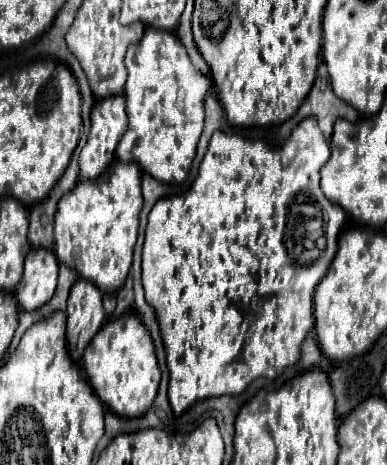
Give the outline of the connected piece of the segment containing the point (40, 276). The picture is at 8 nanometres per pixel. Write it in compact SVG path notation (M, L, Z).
M32 249L26 255L24 277L16 289L18 305L26 311L40 309L56 291L58 259L48 249Z

